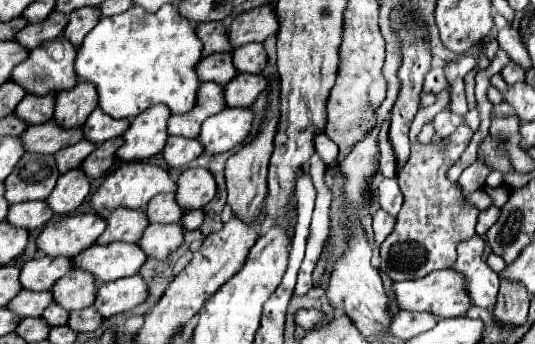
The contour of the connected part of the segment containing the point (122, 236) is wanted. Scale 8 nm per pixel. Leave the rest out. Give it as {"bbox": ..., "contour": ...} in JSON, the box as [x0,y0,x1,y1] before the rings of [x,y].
{"bbox":[97,207,149,245],"contour":[[[119,207],[117,211],[113,211],[113,215],[109,215],[107,229],[101,233],[97,243],[99,245],[107,245],[107,243],[113,243],[113,241],[137,243],[137,239],[141,237],[141,231],[145,231],[147,225],[149,223],[145,219],[143,209],[129,211],[129,209]]]}

